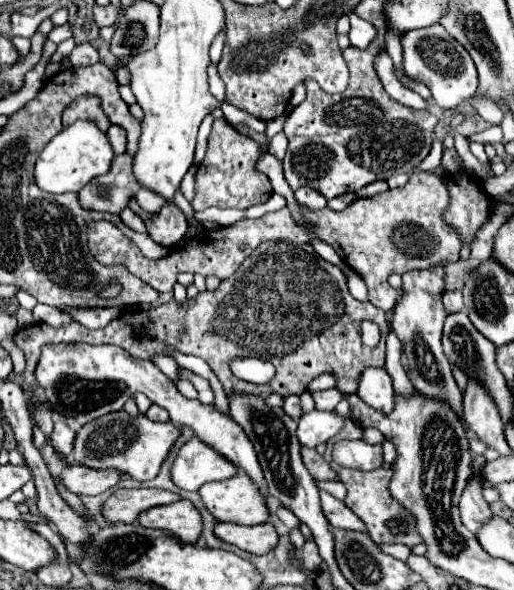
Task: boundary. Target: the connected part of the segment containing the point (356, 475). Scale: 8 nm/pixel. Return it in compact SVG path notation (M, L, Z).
M350 418L346 420L346 426L342 428L342 432L338 436L334 436L330 442L328 442L328 448L324 452L324 458L326 462L340 474L340 482L346 486L348 490L348 496L346 496L346 506L366 524L368 528L368 534L372 536L372 540L376 544L406 544L406 546L416 546L420 544L420 534L416 532L416 518L404 510L402 504L398 504L396 500L392 500L392 494L388 492L388 484L392 480L392 468L390 470L384 470L384 468L378 468L374 472L362 472L362 470L348 470L348 468L342 468L338 466L334 460L332 460L332 444L336 444L338 440L358 440L362 438L362 428L352 422Z

